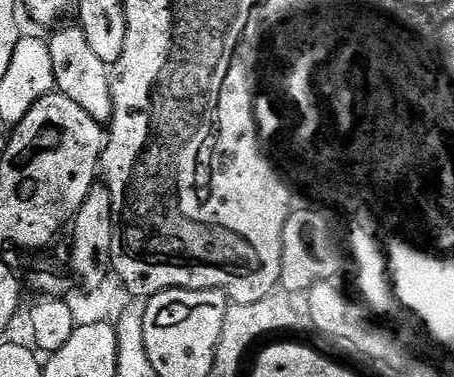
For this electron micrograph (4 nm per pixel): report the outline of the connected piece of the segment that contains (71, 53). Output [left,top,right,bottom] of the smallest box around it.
[47,23,113,126]

